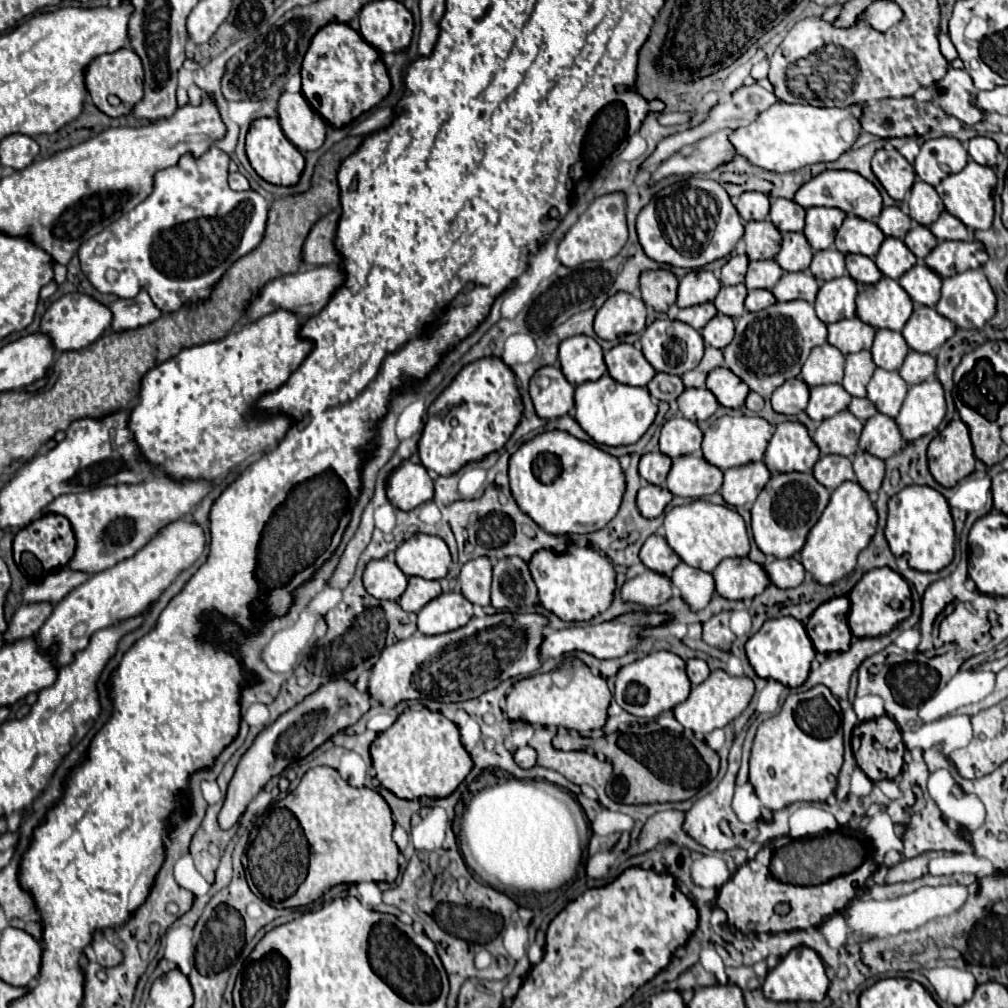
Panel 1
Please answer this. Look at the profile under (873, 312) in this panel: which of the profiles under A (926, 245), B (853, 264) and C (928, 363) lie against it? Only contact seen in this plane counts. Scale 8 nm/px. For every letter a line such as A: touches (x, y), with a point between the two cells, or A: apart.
A: apart
B: touches (870, 283)
C: apart

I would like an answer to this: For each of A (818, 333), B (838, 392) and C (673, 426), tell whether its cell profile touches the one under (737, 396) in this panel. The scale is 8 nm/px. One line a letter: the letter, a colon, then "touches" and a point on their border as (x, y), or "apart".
A: touches (738, 377)
B: apart
C: apart

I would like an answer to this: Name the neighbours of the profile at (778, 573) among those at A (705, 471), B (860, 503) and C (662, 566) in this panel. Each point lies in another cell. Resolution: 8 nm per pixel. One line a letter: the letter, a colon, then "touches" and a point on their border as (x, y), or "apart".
A: apart
B: touches (803, 567)
C: apart

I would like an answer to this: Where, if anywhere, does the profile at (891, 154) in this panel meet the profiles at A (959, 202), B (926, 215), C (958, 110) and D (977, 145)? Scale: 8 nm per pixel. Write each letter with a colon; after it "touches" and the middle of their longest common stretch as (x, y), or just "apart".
A: apart
B: touches (910, 190)
C: apart
D: apart

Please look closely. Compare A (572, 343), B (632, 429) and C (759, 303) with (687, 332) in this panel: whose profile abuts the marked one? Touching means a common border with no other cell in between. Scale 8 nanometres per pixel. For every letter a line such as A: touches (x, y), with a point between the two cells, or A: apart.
A: apart
B: apart
C: apart

